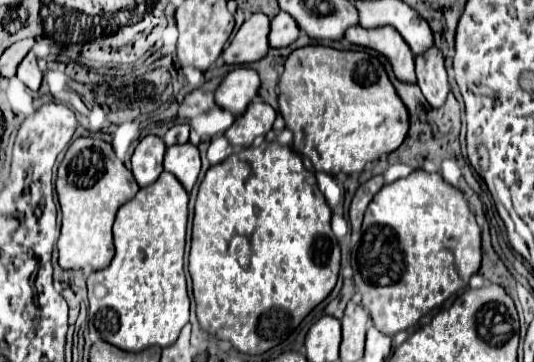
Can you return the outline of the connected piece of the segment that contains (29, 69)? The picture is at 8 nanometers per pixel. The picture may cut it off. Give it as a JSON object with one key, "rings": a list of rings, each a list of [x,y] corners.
{"rings":[[[32,51],[22,59],[22,63],[18,65],[18,73],[16,75],[26,87],[30,87],[32,91],[38,91],[38,87],[42,83],[42,73],[40,73],[40,69],[36,65],[36,55]]]}

